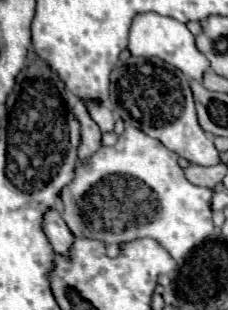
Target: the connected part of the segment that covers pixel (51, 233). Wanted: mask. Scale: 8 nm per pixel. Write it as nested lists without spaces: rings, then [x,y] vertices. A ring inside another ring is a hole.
[[[48,208],[44,214],[44,222],[42,222],[42,230],[48,238],[48,242],[52,244],[54,252],[66,254],[66,250],[70,248],[70,242],[74,240],[74,236],[70,234],[66,222],[62,220],[60,212],[56,208]]]

